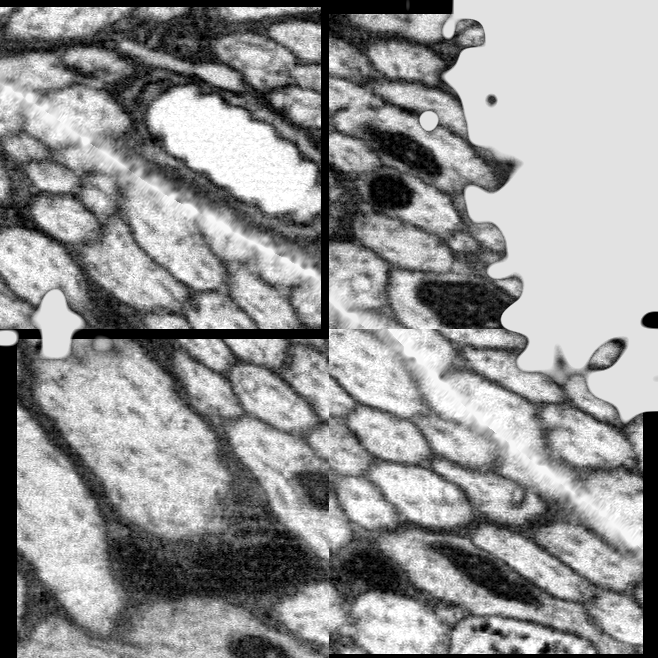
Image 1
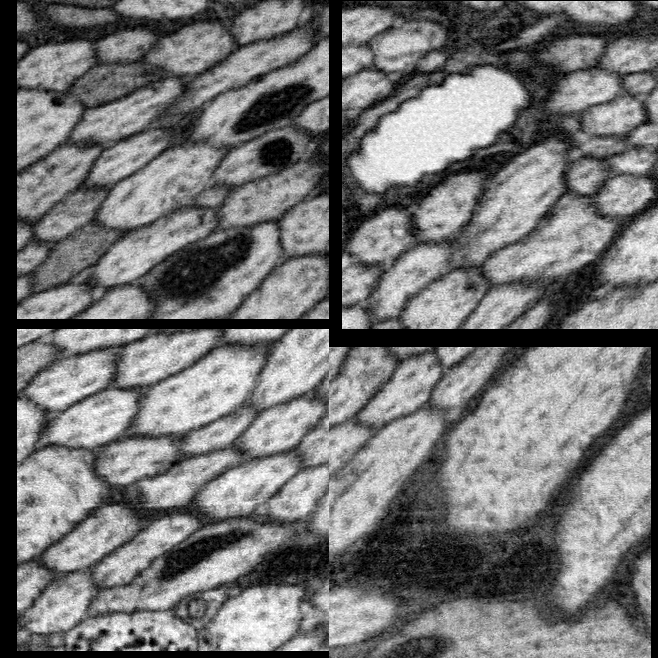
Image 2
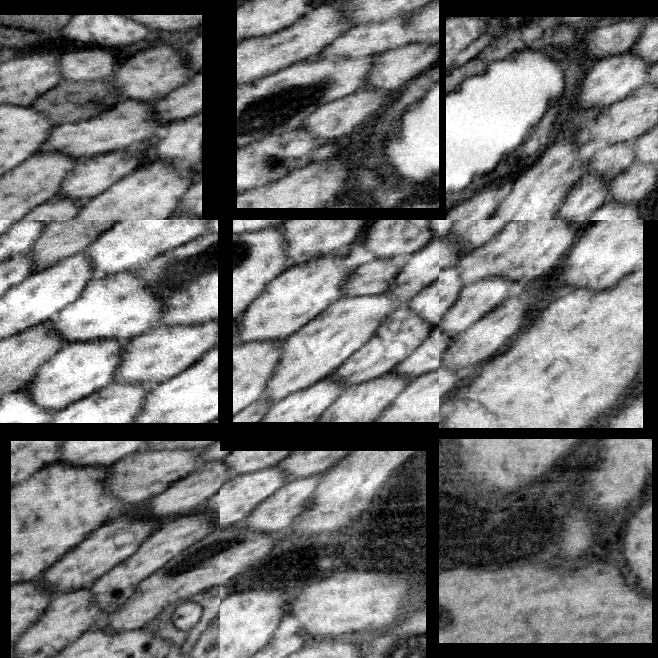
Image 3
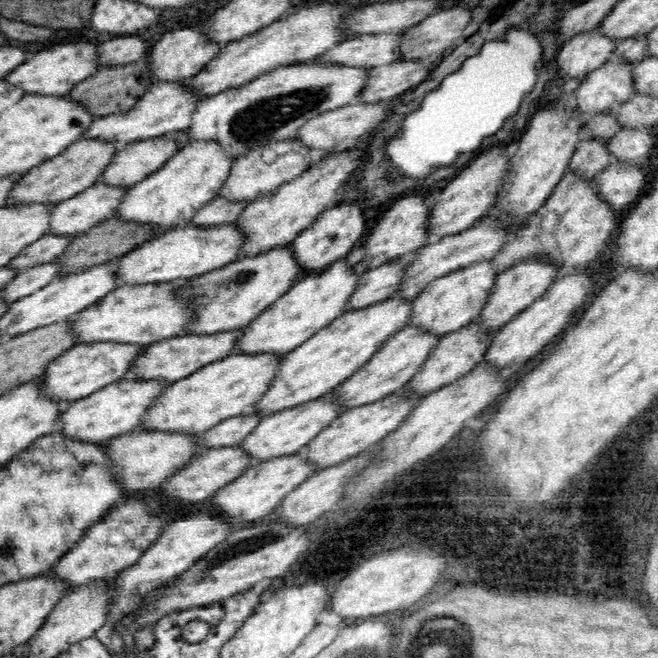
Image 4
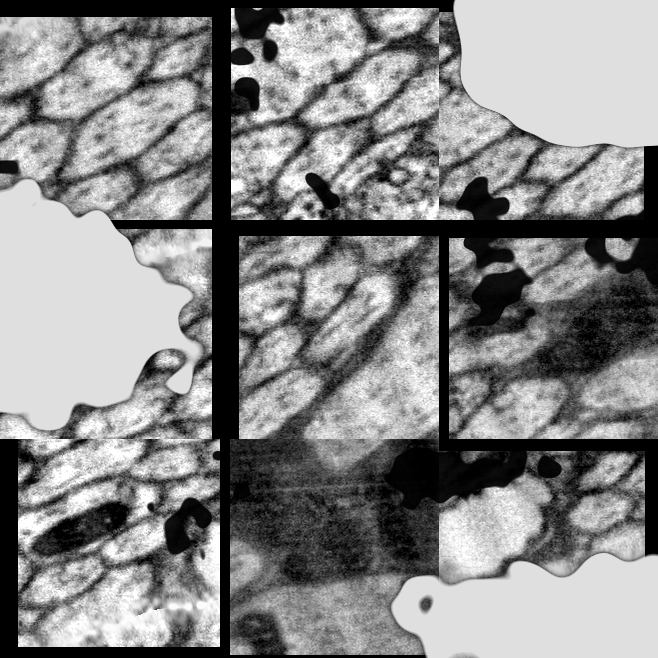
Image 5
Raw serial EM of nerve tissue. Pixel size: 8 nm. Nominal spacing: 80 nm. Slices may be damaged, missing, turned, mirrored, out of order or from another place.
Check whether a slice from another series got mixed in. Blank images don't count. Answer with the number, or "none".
none

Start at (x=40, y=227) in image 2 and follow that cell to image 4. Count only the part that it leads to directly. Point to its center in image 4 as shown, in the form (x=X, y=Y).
(x=72, y=218)

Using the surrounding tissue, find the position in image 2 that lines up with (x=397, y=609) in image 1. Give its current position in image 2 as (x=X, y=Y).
(x=246, y=605)

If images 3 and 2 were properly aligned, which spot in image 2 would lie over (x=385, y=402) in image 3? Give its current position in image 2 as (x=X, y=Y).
(x=366, y=441)

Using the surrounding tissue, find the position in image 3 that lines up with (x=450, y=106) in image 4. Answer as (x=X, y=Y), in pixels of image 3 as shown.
(x=465, y=115)

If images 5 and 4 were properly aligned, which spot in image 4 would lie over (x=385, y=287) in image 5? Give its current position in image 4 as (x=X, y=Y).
(x=594, y=272)

